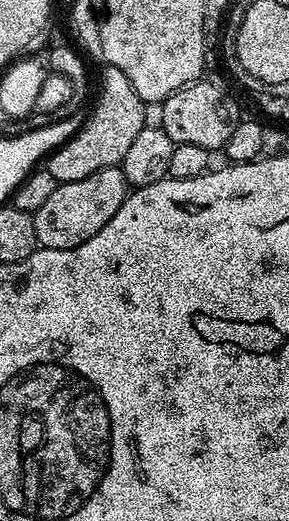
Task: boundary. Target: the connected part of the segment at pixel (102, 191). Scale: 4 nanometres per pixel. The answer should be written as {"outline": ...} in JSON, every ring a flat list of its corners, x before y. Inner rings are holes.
{"outline":[[120,167,102,169,98,173,90,173,90,177,82,177,82,181,57,185,52,196,42,205,42,209,32,215,37,244,46,249,74,249,82,245,82,241,90,241,90,237,94,237,94,233,98,233,98,229,102,229,102,225,106,225,106,221,110,221,114,213,118,213,129,193,130,184,125,181,124,172]]}

